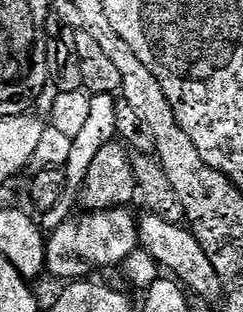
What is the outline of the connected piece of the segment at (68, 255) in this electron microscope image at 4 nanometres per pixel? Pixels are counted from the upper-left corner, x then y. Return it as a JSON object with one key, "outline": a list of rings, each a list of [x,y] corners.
{"outline":[[[128,206],[104,211],[85,211],[65,224],[57,226],[47,237],[46,272],[63,282],[79,282],[91,277],[99,268],[123,265],[129,256],[137,255],[140,243],[138,216]]]}

